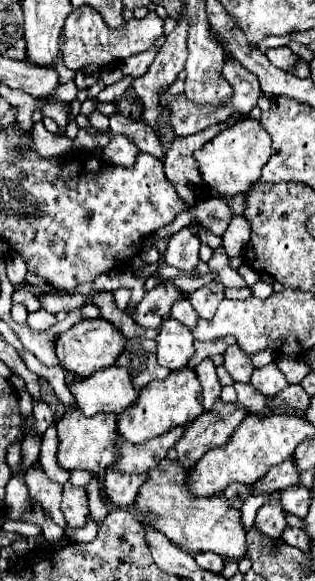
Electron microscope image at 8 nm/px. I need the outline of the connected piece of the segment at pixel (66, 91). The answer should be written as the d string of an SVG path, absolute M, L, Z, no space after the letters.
M74 82L72 84L62 84L44 102L52 102L52 100L74 100L76 98L76 92L78 92L78 88L76 88Z

